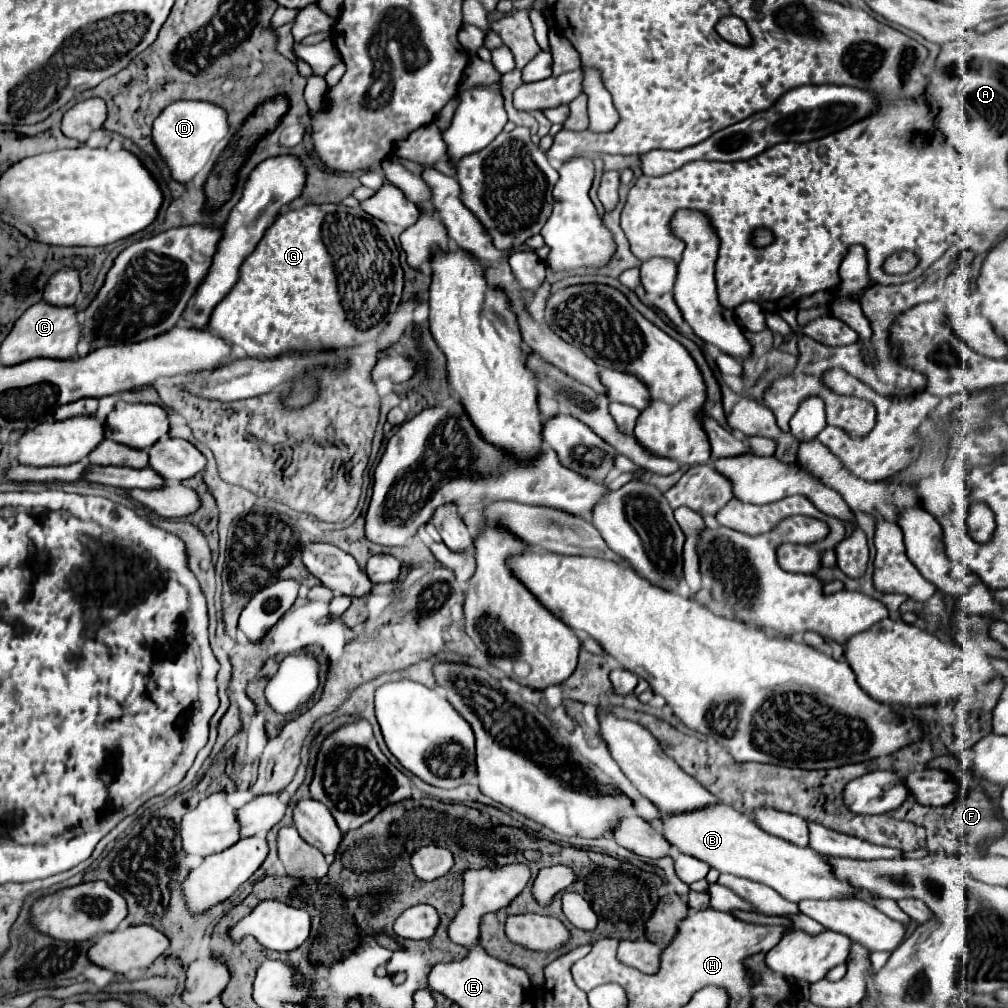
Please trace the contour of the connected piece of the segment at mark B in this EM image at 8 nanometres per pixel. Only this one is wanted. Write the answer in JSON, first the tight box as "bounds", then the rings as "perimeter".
{"bounds":[662,804,876,902],"perimeter":[[[716,804],[716,808],[706,808],[706,812],[688,812],[688,816],[664,816],[662,820],[664,836],[674,844],[682,854],[694,856],[718,872],[734,874],[740,878],[750,878],[774,888],[782,898],[790,902],[800,902],[806,898],[812,900],[866,900],[872,902],[876,896],[852,886],[846,880],[834,876],[832,866],[824,854],[814,852],[812,848],[802,848],[792,842],[780,840],[764,832],[750,816],[736,812],[730,806]]]}

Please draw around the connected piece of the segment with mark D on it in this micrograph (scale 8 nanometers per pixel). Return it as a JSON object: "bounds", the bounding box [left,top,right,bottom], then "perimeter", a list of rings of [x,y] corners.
{"bounds":[152,100,230,184],"perimeter":[[[204,100],[172,102],[154,120],[154,132],[152,132],[158,152],[172,170],[172,178],[182,184],[188,184],[196,174],[204,172],[210,166],[216,146],[228,136],[230,136],[230,126],[226,110],[218,104],[210,104]]]}

